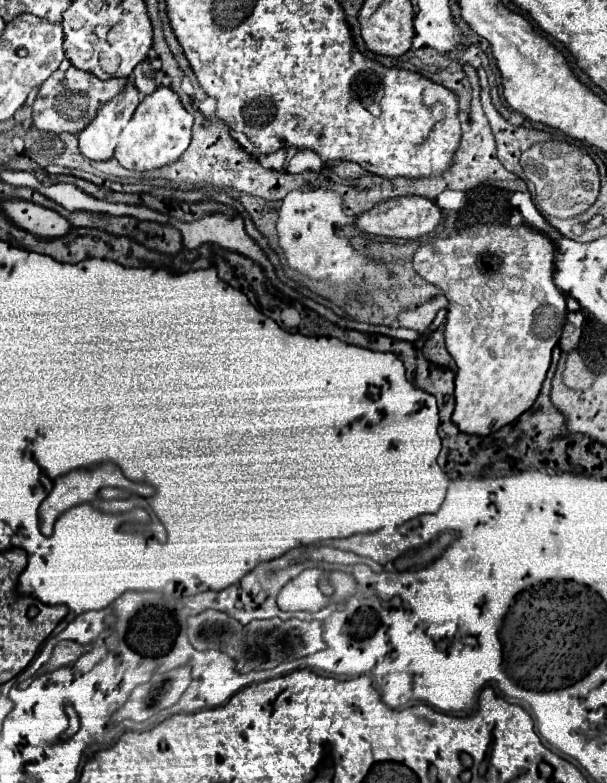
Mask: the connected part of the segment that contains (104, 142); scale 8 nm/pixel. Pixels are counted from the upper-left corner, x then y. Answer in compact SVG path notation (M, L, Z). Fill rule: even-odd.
M128 80L124 92L108 100L108 104L102 104L96 110L96 118L92 120L92 124L88 124L88 128L84 128L84 132L78 134L80 152L88 160L110 160L114 156L112 132L120 130L130 120L140 100L140 92L136 92L136 88L132 88L132 80Z

